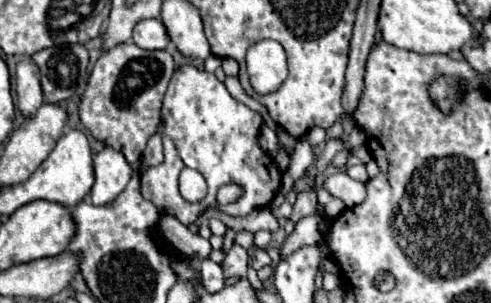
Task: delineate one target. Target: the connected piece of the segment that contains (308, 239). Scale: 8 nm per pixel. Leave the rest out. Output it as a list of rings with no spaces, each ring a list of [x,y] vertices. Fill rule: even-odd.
[[[316,210],[316,214],[310,214],[308,218],[300,218],[300,222],[296,222],[294,232],[286,236],[280,248],[280,260],[284,260],[288,254],[296,252],[302,246],[320,244],[320,240],[316,240],[316,232],[318,232],[318,224],[322,218],[324,218],[322,210]]]

